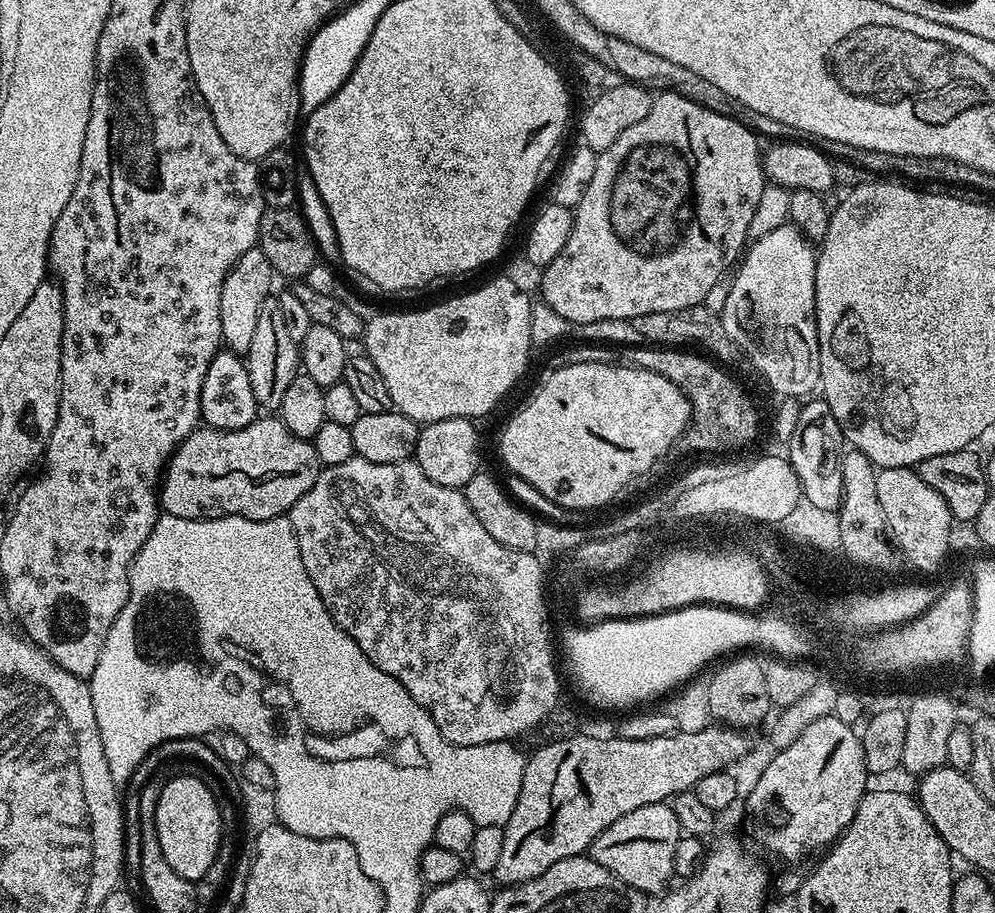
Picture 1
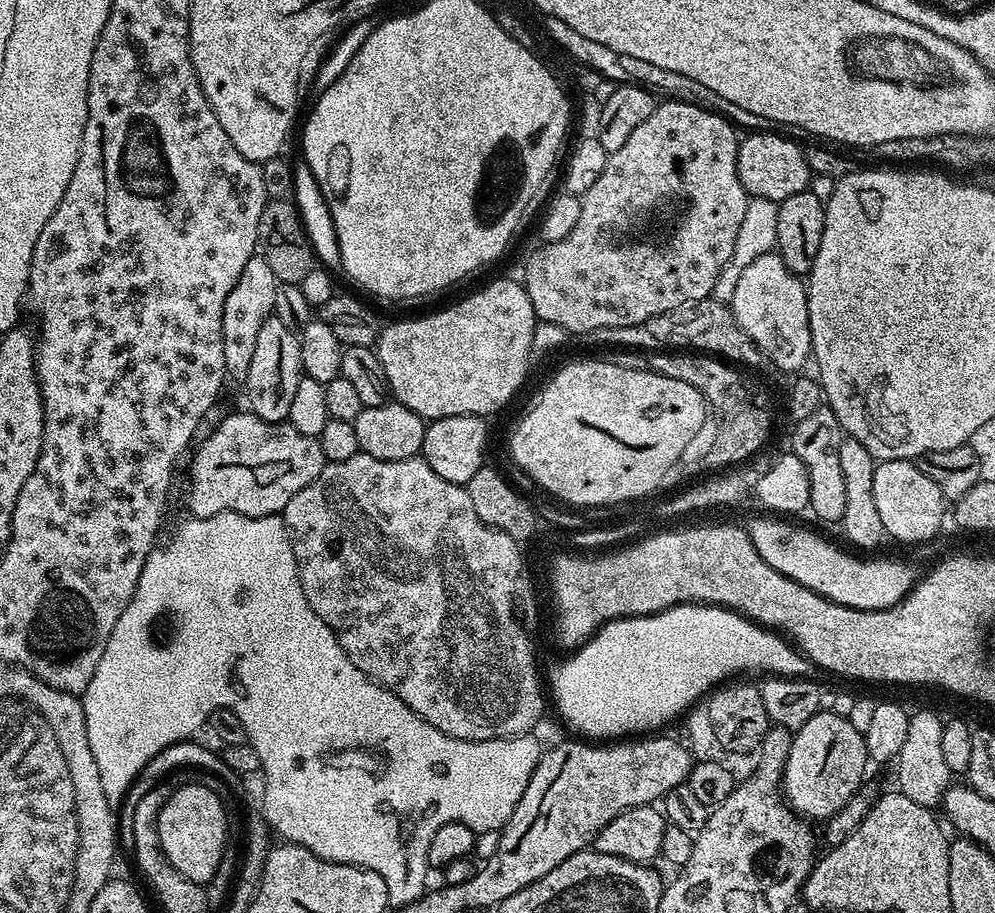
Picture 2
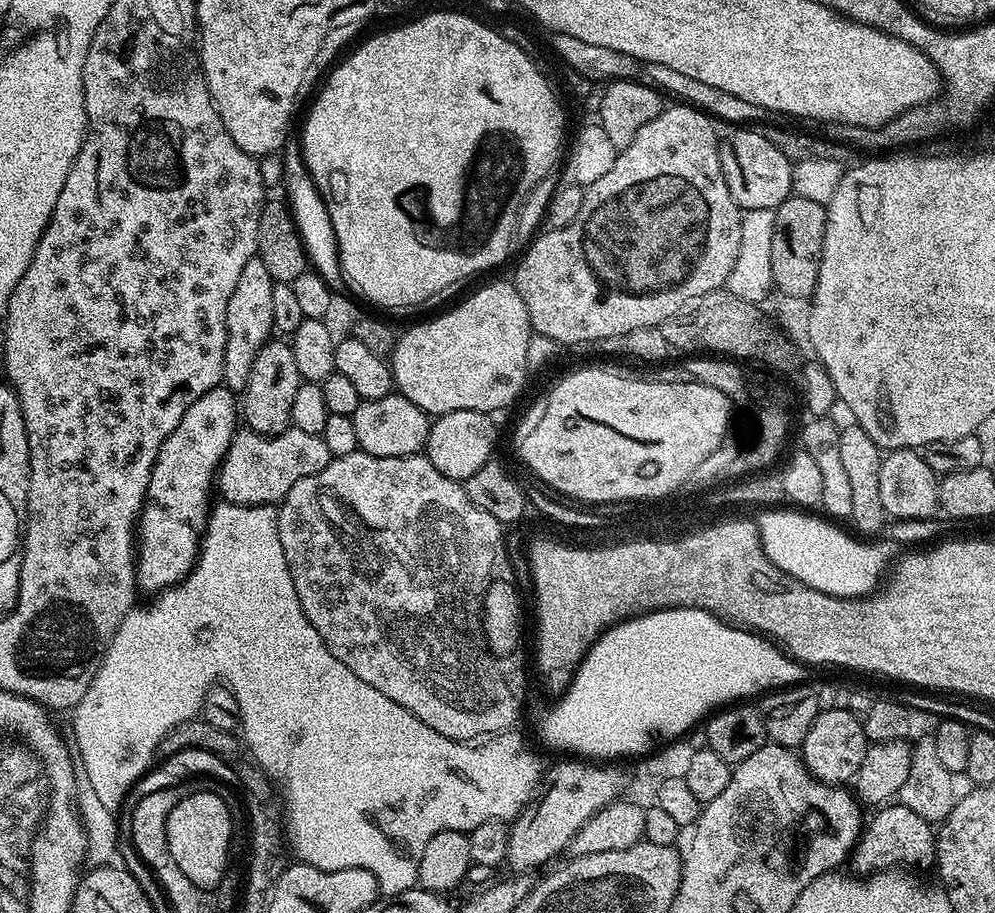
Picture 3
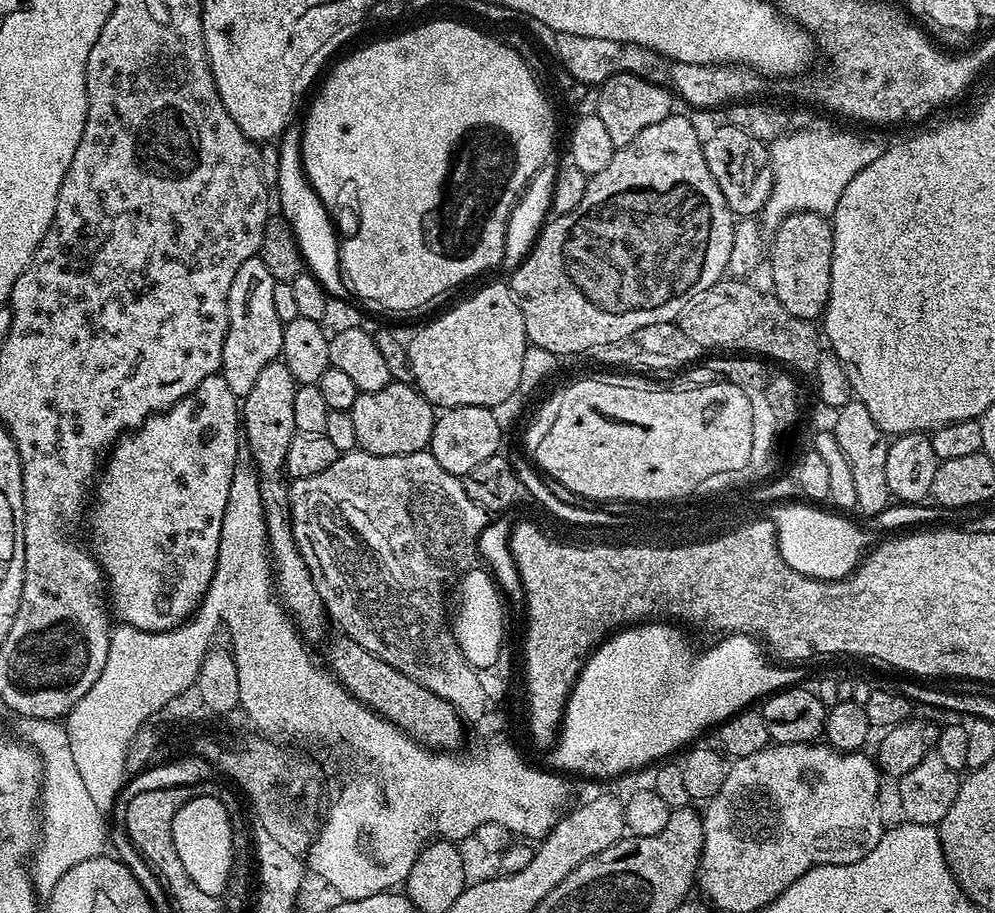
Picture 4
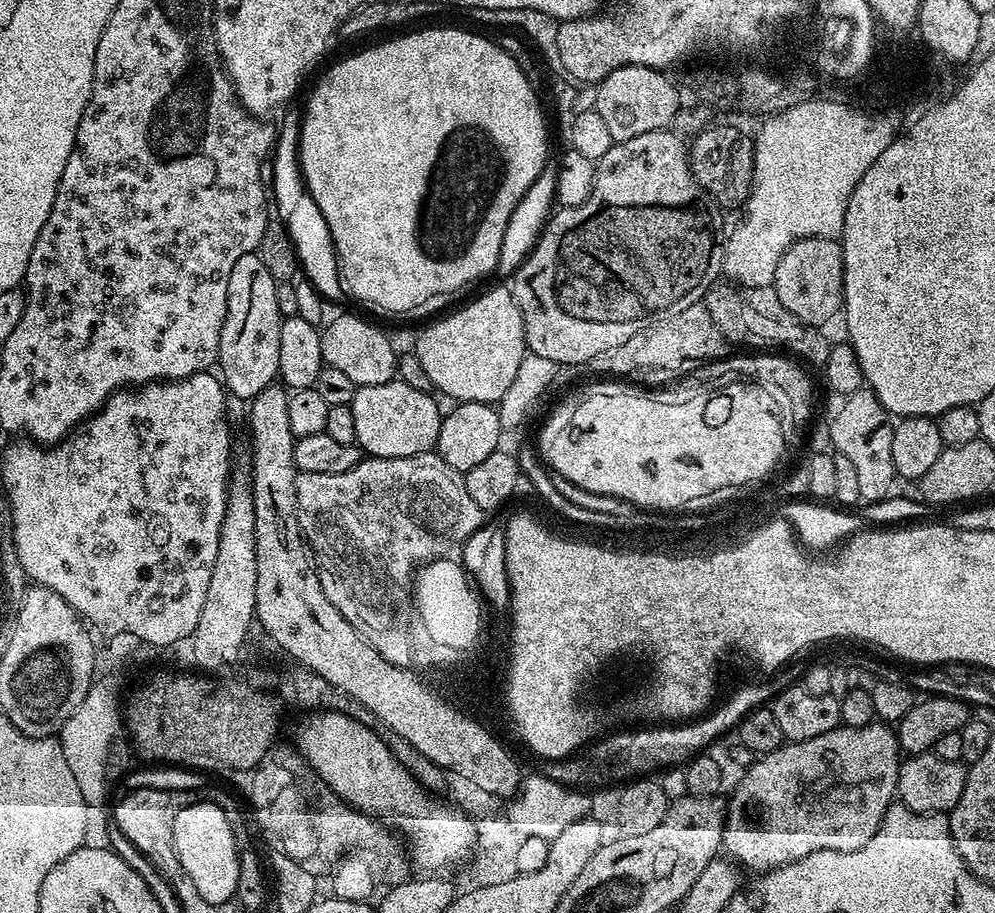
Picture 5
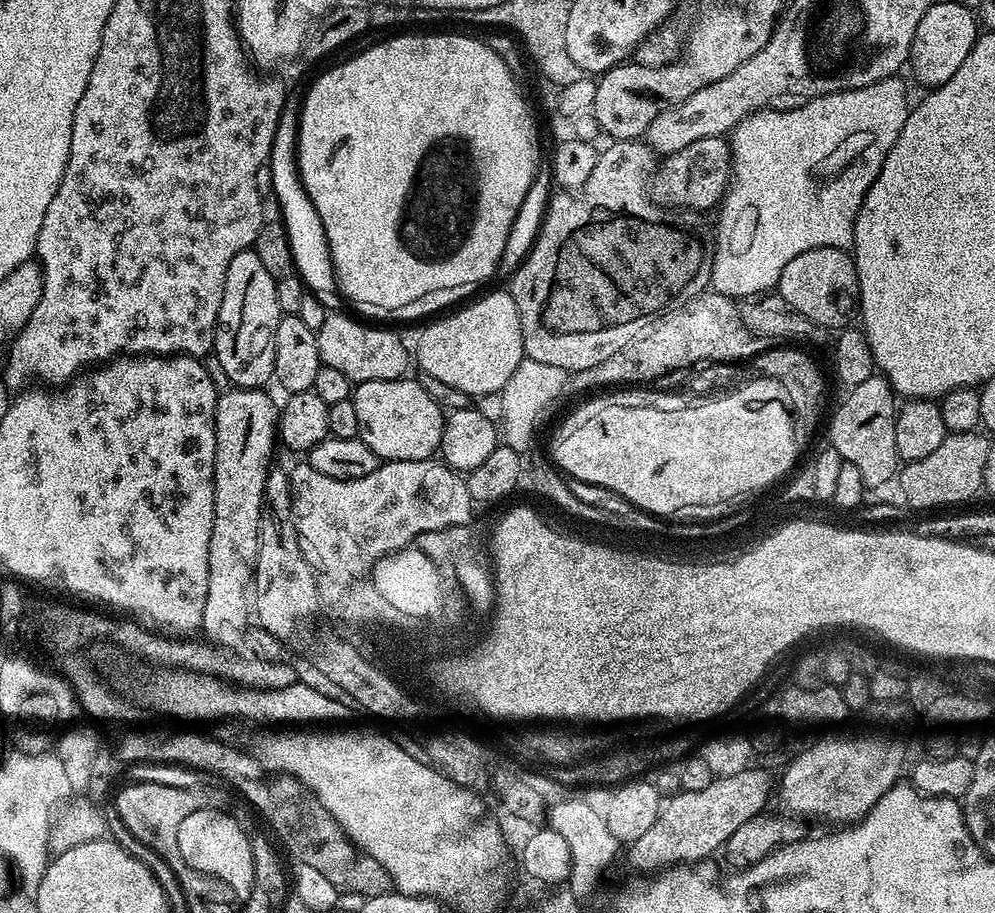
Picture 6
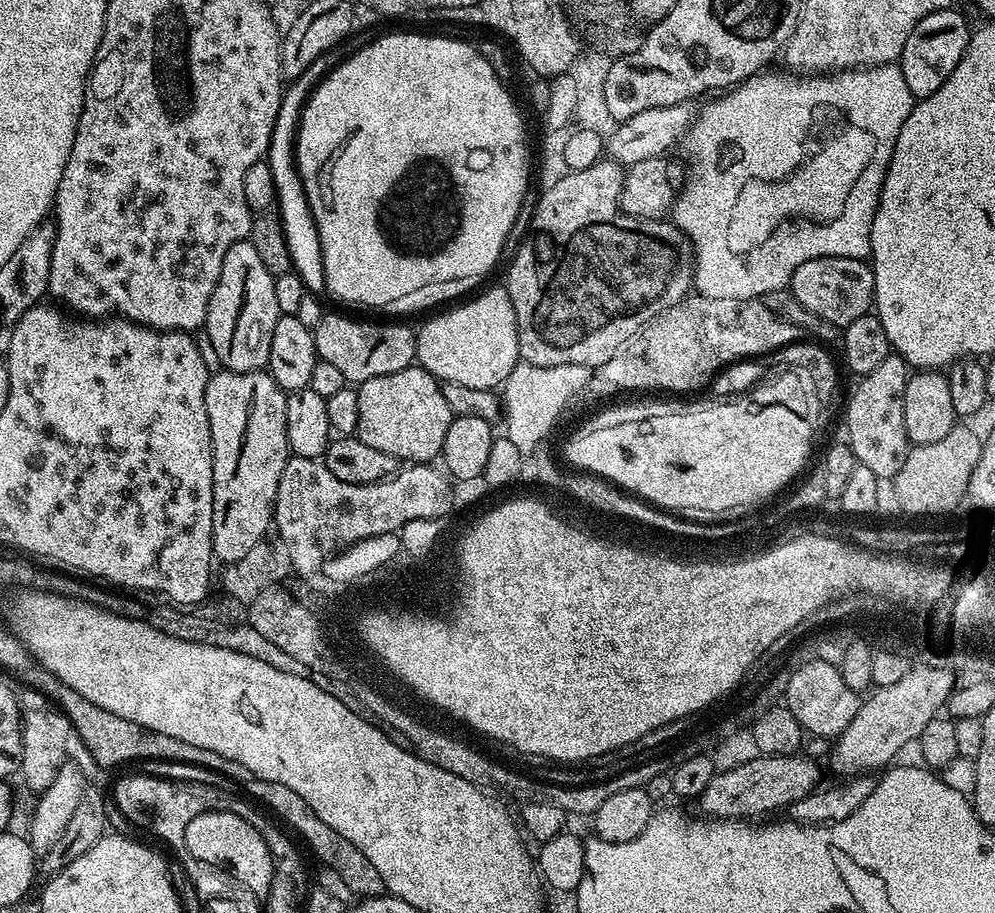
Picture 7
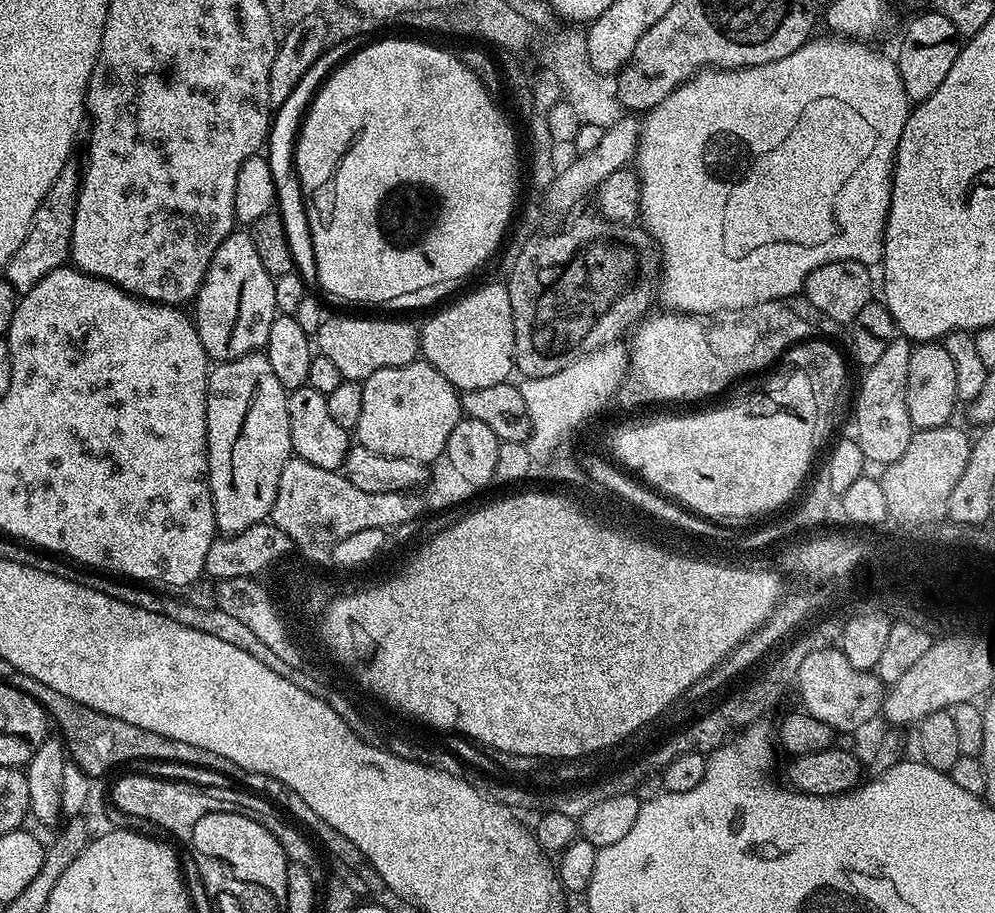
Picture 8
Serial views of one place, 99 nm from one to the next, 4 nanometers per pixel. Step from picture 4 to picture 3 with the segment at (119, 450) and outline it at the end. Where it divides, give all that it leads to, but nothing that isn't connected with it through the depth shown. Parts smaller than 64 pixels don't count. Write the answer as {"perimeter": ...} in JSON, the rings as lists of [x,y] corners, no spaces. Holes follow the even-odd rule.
{"perimeter":[[[226,387],[212,388],[206,394],[202,394],[202,398],[198,398],[198,402],[194,402],[186,410],[186,414],[182,414],[182,422],[178,422],[178,426],[168,435],[166,442],[162,442],[162,446],[158,450],[158,458],[152,467],[152,477],[150,478],[150,486],[148,487],[148,496],[144,499],[144,509],[140,512],[138,521],[138,563],[136,565],[136,582],[141,593],[155,594],[163,592],[165,588],[170,588],[174,584],[188,577],[189,572],[196,565],[196,557],[200,554],[200,541],[204,535],[204,530],[208,526],[208,517],[210,515],[210,503],[212,492],[214,496],[214,481],[217,472],[220,471],[220,464],[224,461],[226,450],[230,446],[233,436],[238,431],[238,400],[232,389]]]}

